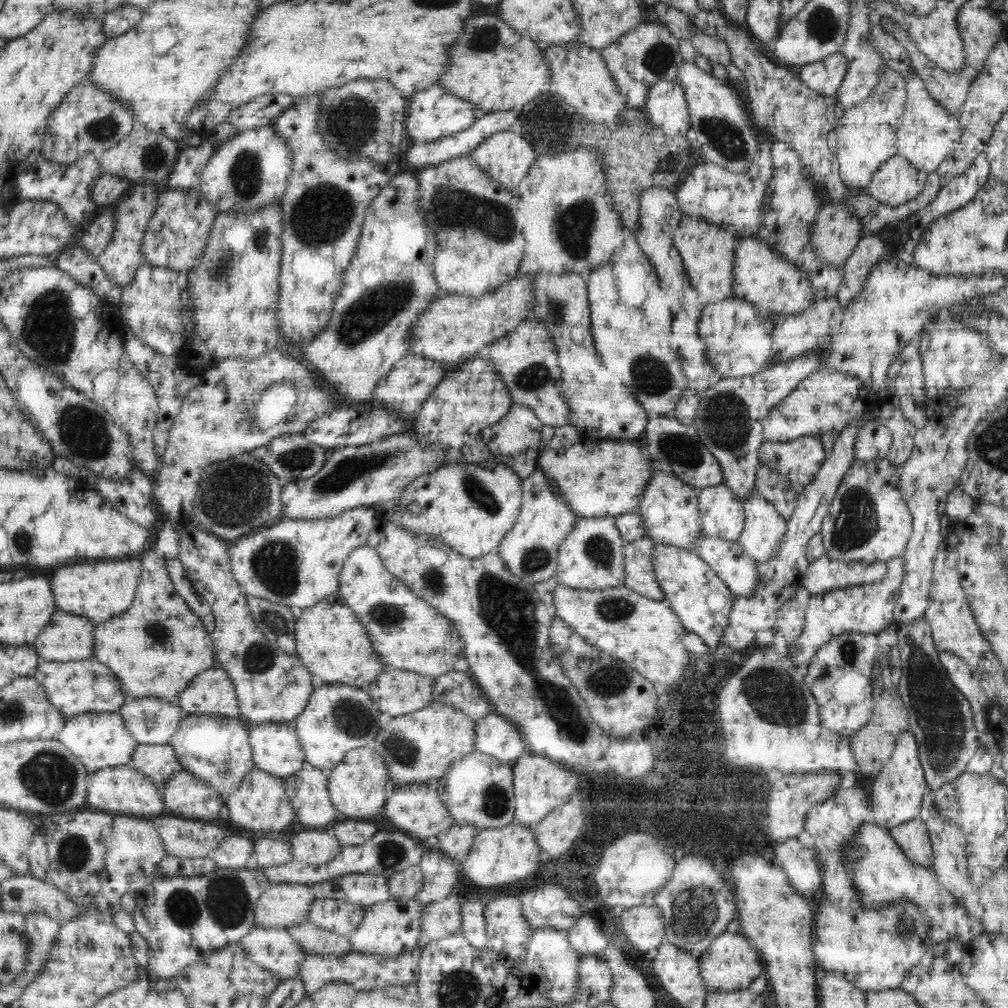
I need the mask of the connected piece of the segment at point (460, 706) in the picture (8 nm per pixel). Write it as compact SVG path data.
M450 671L435 678L432 698L476 720L493 714L492 706L467 671Z

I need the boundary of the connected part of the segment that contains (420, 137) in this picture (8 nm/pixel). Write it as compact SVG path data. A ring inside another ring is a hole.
M437 83L432 84L427 90L408 98L405 120L407 141L428 144L428 142L439 141L441 138L452 137L474 124L477 116L480 115L474 112L476 110L469 102L448 93L443 86L440 88Z

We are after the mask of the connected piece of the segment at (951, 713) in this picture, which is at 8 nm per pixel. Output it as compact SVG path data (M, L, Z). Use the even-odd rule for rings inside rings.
M922 615L915 621L908 621L906 624L899 624L896 627L897 633L897 648L899 655L899 662L901 665L902 675L899 680L898 692L904 707L909 714L908 731L912 730L916 736L916 743L918 743L918 754L920 757L920 764L924 770L924 775L928 784L929 790L938 790L944 784L950 784L960 774L964 774L964 770L968 766L970 759L978 752L984 751L990 757L991 774L1000 783L1005 784L1005 773L1001 765L1001 753L996 737L991 735L982 735L972 722L971 704L966 700L966 697L956 690L956 686L950 680L948 673L938 656L939 651L934 646L932 638L932 631L930 630L930 623L925 615Z

